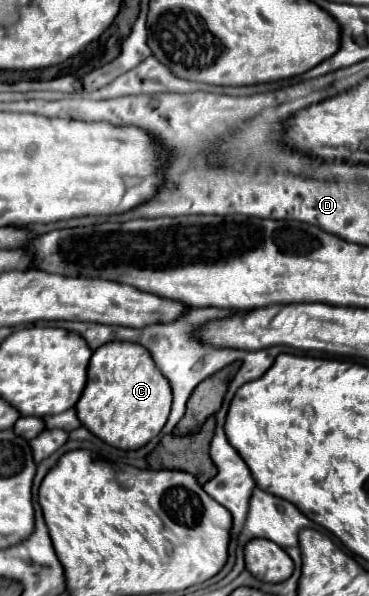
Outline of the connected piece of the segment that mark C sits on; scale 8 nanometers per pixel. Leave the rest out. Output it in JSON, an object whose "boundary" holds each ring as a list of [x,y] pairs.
{"boundary":[[[110,341],[110,343],[102,345],[98,351],[92,351],[90,365],[88,365],[88,381],[76,403],[76,413],[78,413],[80,423],[90,433],[100,437],[104,443],[108,443],[116,449],[144,447],[164,427],[168,413],[170,413],[170,405],[172,405],[170,383],[160,373],[160,369],[154,365],[150,353],[142,345],[126,343],[126,341]]]}

